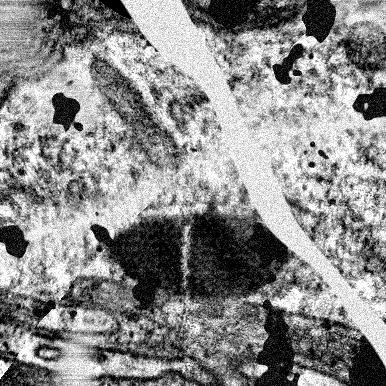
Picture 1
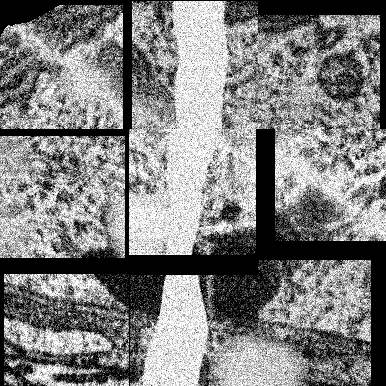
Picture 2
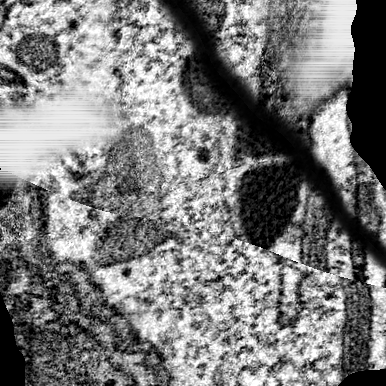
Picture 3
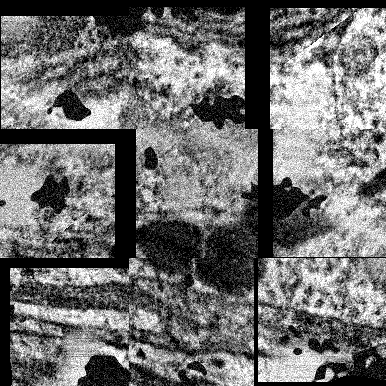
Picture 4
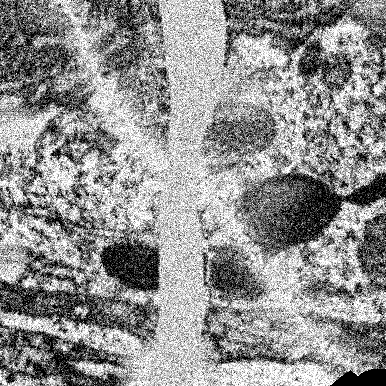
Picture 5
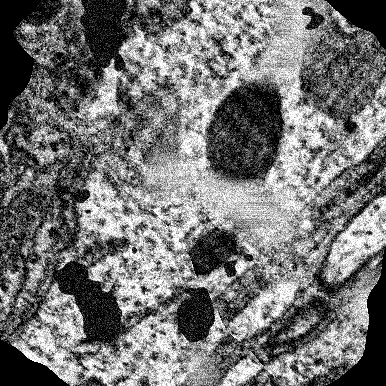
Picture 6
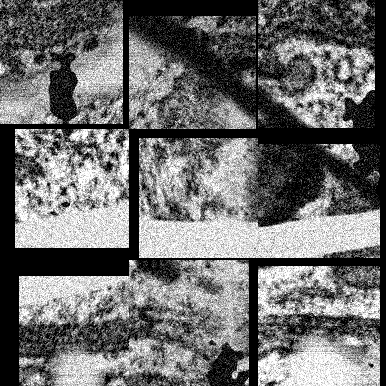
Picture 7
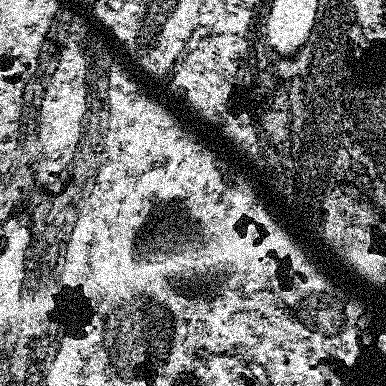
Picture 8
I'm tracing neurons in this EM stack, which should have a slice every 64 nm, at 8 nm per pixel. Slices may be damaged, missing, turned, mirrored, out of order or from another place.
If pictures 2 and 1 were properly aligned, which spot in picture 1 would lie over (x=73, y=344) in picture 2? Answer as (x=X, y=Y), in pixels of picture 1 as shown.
(x=79, y=321)

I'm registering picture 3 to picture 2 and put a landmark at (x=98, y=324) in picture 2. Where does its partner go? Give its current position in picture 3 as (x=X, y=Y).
(x=320, y=238)

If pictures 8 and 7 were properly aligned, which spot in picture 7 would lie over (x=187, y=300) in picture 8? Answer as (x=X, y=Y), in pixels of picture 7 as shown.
(x=317, y=182)

